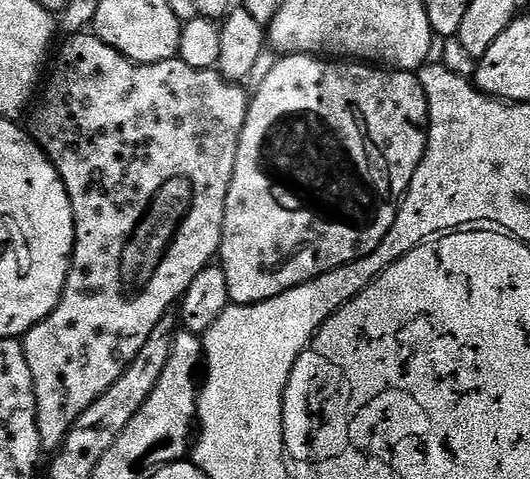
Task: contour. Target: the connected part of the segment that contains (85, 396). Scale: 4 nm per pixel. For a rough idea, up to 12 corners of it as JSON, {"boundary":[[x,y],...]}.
{"boundary":[[69,35],[28,133],[74,255],[43,451],[222,246],[250,98]]}

